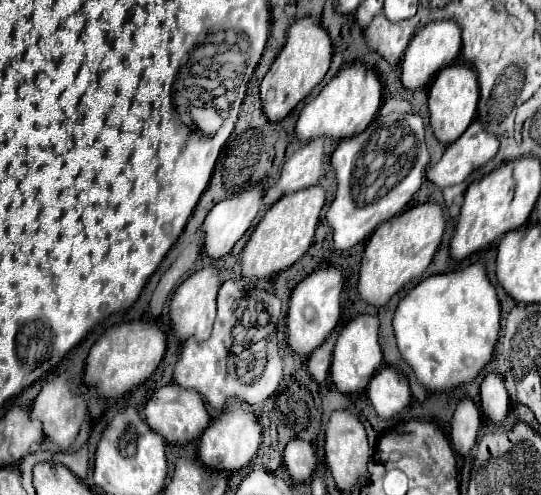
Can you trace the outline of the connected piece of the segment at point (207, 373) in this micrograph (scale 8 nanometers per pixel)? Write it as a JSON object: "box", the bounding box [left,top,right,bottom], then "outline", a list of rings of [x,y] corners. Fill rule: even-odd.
{"box":[173,279,271,409],"outline":[[[231,279],[231,283],[223,283],[219,289],[219,297],[217,297],[217,317],[215,317],[215,325],[211,331],[211,337],[205,341],[197,341],[197,339],[187,339],[181,347],[181,355],[173,367],[173,379],[175,383],[179,383],[181,387],[187,389],[197,389],[215,409],[221,409],[227,405],[229,399],[239,399],[245,403],[261,403],[267,395],[271,395],[271,391],[243,391],[243,385],[237,377],[235,371],[227,371],[227,363],[229,363],[229,349],[233,345],[233,337],[231,337],[231,329],[235,325],[235,309],[239,299],[243,297],[243,291],[237,287],[237,283]]]}

